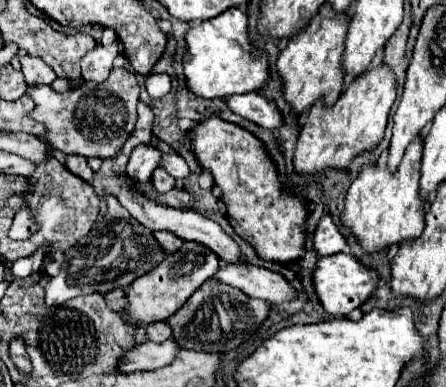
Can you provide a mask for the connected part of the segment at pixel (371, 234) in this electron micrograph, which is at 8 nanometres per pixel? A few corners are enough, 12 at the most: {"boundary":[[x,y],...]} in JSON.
{"boundary":[[419,137],[395,173],[365,165],[341,223],[367,253],[425,227]]}

